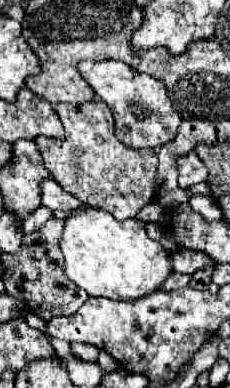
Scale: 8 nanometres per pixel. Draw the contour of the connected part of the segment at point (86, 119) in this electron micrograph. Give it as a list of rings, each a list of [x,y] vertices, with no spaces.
[[[101,100],[81,106],[59,104],[55,110],[65,126],[65,138],[55,140],[39,136],[35,142],[43,154],[47,170],[51,170],[63,190],[75,194],[87,206],[111,212],[117,220],[133,218],[143,206],[153,202],[159,164],[157,152],[153,148],[139,150],[125,146],[115,136],[115,120],[107,104]]]

